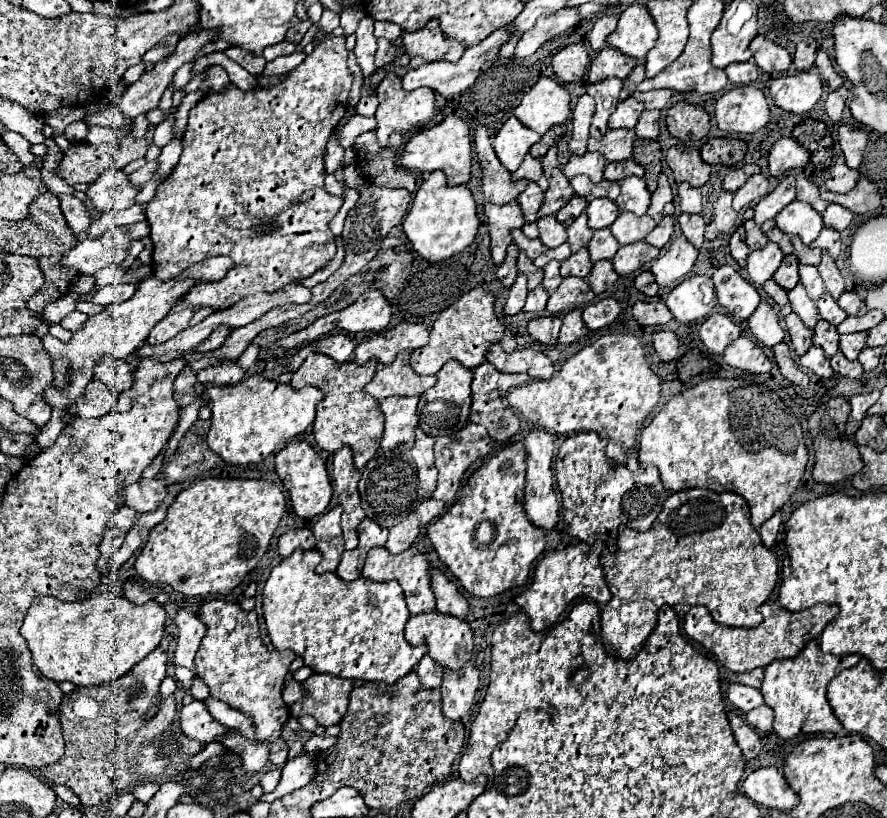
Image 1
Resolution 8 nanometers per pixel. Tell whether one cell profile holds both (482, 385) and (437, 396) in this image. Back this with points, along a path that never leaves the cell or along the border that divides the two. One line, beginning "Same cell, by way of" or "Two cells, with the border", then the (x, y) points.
Two cells, with the border (470, 421), (469, 414), (470, 407), (472, 404), (470, 385), (472, 382), (472, 369)

